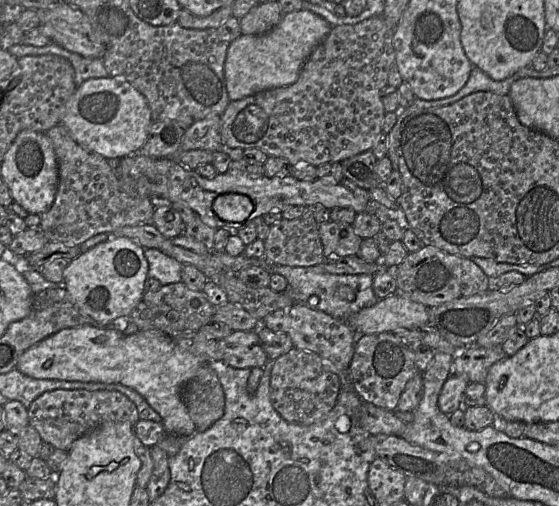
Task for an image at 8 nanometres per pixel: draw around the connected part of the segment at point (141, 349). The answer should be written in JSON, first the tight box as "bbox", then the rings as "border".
{"bbox":[16,325,203,437],"border":[[[83,325],[65,328],[30,347],[16,368],[38,379],[119,383],[140,393],[161,416],[167,434],[189,437],[196,432],[181,391],[203,365],[201,359],[180,348],[172,336],[159,330],[125,334],[114,326]]]}

